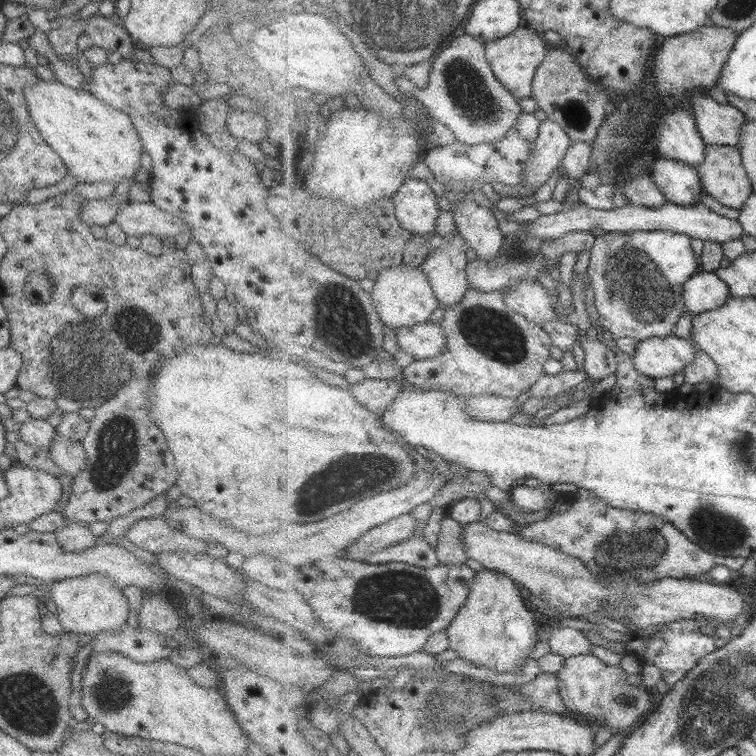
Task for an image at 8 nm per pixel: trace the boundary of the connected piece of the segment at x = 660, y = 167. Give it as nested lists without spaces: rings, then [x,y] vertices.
[[[660,156],[659,160],[648,165],[647,171],[667,197],[667,201],[681,206],[699,203],[699,196],[704,188],[697,167]]]

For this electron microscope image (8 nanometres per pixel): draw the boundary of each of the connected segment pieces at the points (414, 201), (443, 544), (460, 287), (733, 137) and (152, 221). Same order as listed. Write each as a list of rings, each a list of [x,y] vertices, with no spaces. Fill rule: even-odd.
[[[406,179],[392,196],[401,226],[415,235],[433,233],[442,210],[435,191],[425,180]]]
[[[445,516],[437,539],[440,562],[448,565],[464,565],[470,558],[464,545],[463,526],[457,520]]]
[[[459,232],[444,237],[442,247],[433,251],[421,266],[431,281],[441,306],[454,307],[470,287],[465,252],[468,244]]]
[[[708,94],[695,95],[692,98],[695,121],[707,145],[738,146],[742,142],[742,130],[748,118],[739,108],[728,104],[719,104]]]
[[[150,201],[127,202],[117,211],[112,222],[117,223],[126,236],[140,238],[143,234],[150,234],[176,239],[183,232],[191,237],[190,228],[180,218],[157,208]]]

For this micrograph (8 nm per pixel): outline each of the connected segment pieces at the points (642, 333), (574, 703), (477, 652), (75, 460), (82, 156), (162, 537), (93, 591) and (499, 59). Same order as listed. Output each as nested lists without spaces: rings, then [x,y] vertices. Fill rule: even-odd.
[[[650,230],[631,232],[597,232],[597,242],[593,245],[588,278],[596,292],[596,305],[606,334],[615,340],[629,336],[637,342],[653,337],[673,335],[678,320],[685,314],[686,305],[682,292],[686,282],[697,274],[701,267],[697,262],[691,236],[670,230]]]
[[[585,653],[565,658],[564,667],[556,672],[558,676],[558,690],[571,715],[585,718],[593,727],[606,724],[614,734],[625,732],[633,726],[636,718],[654,711],[651,707],[649,689],[625,681],[631,671],[631,666],[611,666],[600,658]]]
[[[483,569],[477,572],[474,578],[474,588],[468,597],[468,602],[463,606],[458,615],[451,621],[448,628],[450,646],[463,660],[470,661],[478,667],[493,669],[495,671],[518,672],[519,666],[529,658],[539,642],[539,627],[535,622],[535,614],[526,600],[525,590],[504,572]]]
[[[54,432],[48,452],[51,461],[67,476],[77,476],[85,468],[86,455],[79,442]]]
[[[39,79],[22,88],[27,113],[47,146],[59,155],[68,174],[87,186],[107,182],[115,186],[120,180],[133,179],[143,151],[142,142],[131,119],[109,108],[89,91],[74,89],[59,81]]]
[[[148,517],[133,522],[125,532],[125,540],[130,548],[138,547],[155,555],[167,551],[205,553],[207,548],[206,542],[171,528],[161,517]]]
[[[91,573],[64,579],[48,584],[50,599],[55,603],[56,615],[63,633],[77,636],[85,634],[93,638],[100,632],[117,630],[130,618],[125,596],[108,576]]]
[[[527,25],[503,39],[486,42],[486,57],[489,59],[496,77],[520,99],[529,98],[534,93],[534,80],[547,53],[549,53],[548,42],[544,40],[541,33],[535,32]]]

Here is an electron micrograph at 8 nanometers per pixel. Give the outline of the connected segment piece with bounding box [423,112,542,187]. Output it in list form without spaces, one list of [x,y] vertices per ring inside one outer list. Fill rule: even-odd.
[[[523,112],[507,136],[497,142],[484,142],[471,146],[457,140],[447,146],[429,148],[423,161],[435,179],[443,185],[452,182],[467,182],[468,180],[476,180],[481,184],[497,180],[510,187],[515,184],[523,184],[526,179],[526,164],[529,163],[531,153],[534,151],[541,124],[541,120],[537,120],[535,114]]]

